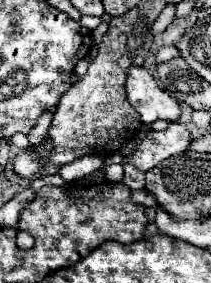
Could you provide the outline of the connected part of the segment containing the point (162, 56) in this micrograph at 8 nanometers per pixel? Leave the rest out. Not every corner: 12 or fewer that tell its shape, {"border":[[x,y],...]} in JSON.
{"border":[[164,46],[156,52],[159,64],[180,56],[175,46]]}

